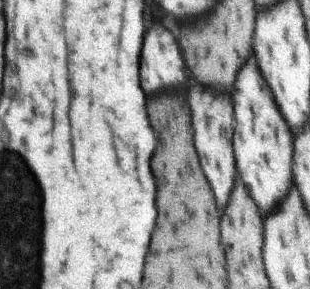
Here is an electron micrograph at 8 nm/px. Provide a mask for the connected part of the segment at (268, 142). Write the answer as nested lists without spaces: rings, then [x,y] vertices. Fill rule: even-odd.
[[[250,55],[248,63],[240,69],[240,75],[236,75],[236,87],[230,91],[234,99],[234,154],[238,177],[245,183],[249,196],[260,207],[262,219],[290,190],[291,155],[294,153],[294,139],[290,139],[288,123],[264,81],[259,69],[256,69],[254,55]]]

